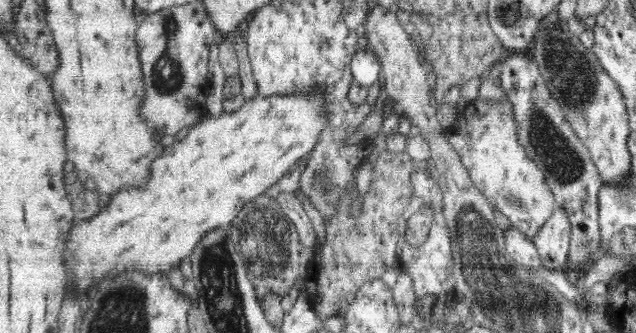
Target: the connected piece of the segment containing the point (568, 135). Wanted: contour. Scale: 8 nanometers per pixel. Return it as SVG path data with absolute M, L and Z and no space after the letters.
M508 54L497 65L500 69L501 86L512 104L518 142L525 148L527 156L546 176L557 206L566 210L570 221L570 246L566 274L569 280L581 286L590 265L600 255L601 234L599 227L598 191L602 184L598 168L593 164L586 145L569 126L562 107L551 96L540 68L524 54Z

